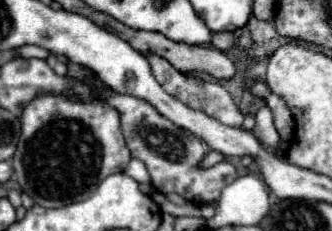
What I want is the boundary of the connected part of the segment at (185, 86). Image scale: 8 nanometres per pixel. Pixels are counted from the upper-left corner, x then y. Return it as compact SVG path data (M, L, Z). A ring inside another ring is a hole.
M145 56L151 64L151 70L153 70L153 76L155 80L163 86L163 90L175 98L179 98L183 104L187 104L189 108L193 110L201 110L213 118L217 118L219 122L227 124L227 126L235 126L235 128L241 128L243 124L243 114L239 112L239 108L235 106L233 98L229 96L229 92L221 86L221 84L213 84L213 82L205 82L205 80L199 80L199 78L193 78L193 76L185 76L181 74L179 70L175 70L167 60L159 58L159 56Z

